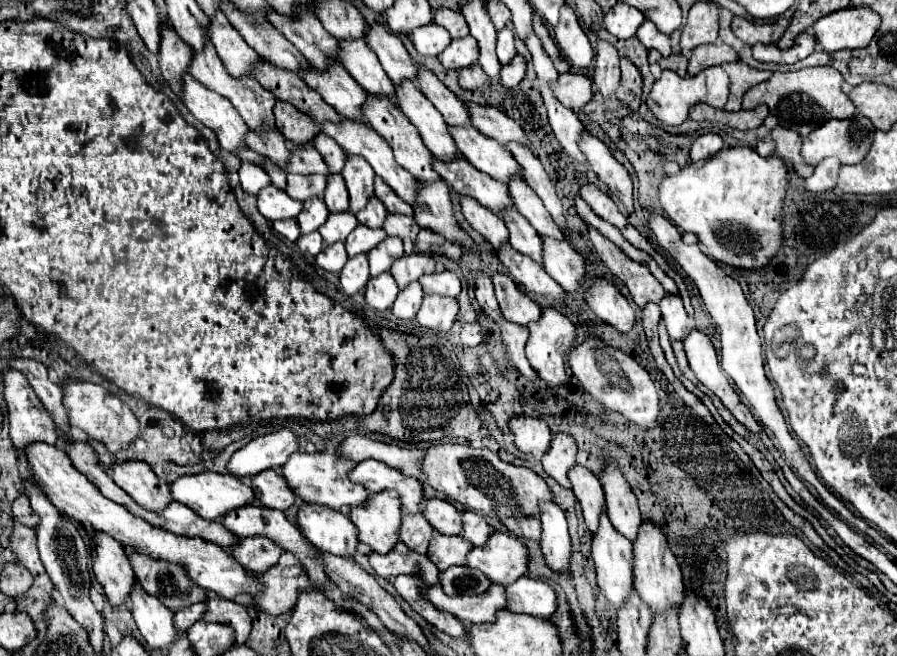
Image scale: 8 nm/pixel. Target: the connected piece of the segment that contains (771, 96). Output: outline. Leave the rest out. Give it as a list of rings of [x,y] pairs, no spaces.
[[[807,67],[801,71],[779,73],[775,71],[771,79],[751,87],[743,97],[743,109],[753,109],[757,105],[767,105],[771,115],[779,119],[779,125],[805,137],[829,119],[849,119],[855,113],[853,103],[841,91],[843,77],[833,67]]]

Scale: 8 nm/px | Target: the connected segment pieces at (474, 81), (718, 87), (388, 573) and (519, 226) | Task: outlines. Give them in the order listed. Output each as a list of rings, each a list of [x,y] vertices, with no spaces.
[[[477,63],[459,71],[459,87],[461,89],[467,89],[467,91],[479,89],[479,91],[483,91],[489,83],[491,83],[489,77],[481,71],[481,67]]]
[[[707,67],[707,71],[701,71],[699,75],[693,77],[679,77],[673,71],[663,71],[663,75],[651,87],[651,93],[647,97],[647,107],[661,123],[675,127],[687,119],[689,107],[697,103],[707,103],[711,107],[723,109],[725,103],[721,103],[721,99],[727,101],[727,95],[729,95],[729,79],[721,67]]]
[[[401,541],[387,555],[379,555],[373,551],[369,555],[369,563],[375,569],[375,573],[383,579],[393,579],[401,573],[413,573],[413,571],[417,571],[417,567],[423,571],[423,577],[429,583],[435,583],[437,575],[439,575],[439,569],[429,561],[427,555],[419,555],[419,553],[411,551]]]
[[[505,211],[503,221],[509,229],[509,243],[515,251],[531,257],[535,263],[543,263],[543,241],[537,235],[537,231],[527,223],[527,219],[523,219],[521,213],[513,211]]]

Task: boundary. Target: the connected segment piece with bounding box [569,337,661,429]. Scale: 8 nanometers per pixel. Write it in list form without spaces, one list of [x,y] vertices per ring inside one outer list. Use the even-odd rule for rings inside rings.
[[[589,337],[569,351],[569,365],[573,375],[581,381],[585,393],[589,393],[603,407],[621,413],[625,419],[643,429],[653,429],[657,425],[657,415],[661,411],[657,389],[649,373],[631,355],[605,345],[597,337]]]

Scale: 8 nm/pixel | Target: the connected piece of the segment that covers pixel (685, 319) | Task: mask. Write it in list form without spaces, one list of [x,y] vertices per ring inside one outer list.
[[[667,295],[659,303],[659,307],[661,307],[661,315],[663,315],[663,323],[667,327],[669,339],[671,341],[683,341],[691,333],[693,321],[689,319],[689,315],[687,315],[687,311],[683,307],[681,297]]]

